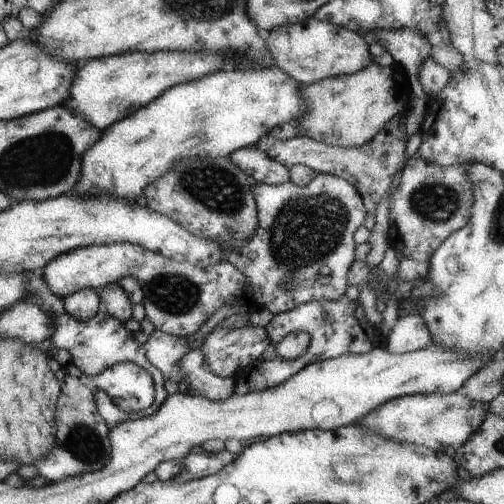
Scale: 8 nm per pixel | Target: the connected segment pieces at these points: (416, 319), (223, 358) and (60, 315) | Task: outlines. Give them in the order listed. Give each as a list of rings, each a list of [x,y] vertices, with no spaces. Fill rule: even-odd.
[[[417,313],[402,314],[386,338],[386,348],[391,353],[409,353],[427,348],[431,334]]]
[[[248,322],[236,330],[218,326],[204,338],[201,349],[214,373],[221,377],[234,377],[262,357],[270,343],[264,327]]]
[[[37,271],[23,272],[24,282],[27,286],[27,299],[32,303],[36,303],[40,308],[43,308],[52,318],[54,323],[53,333],[49,336],[48,342],[52,342],[56,348],[67,350],[71,356],[71,364],[75,364],[82,373],[96,376],[110,368],[113,364],[118,362],[134,362],[141,366],[152,378],[155,386],[155,401],[152,406],[146,410],[136,412],[126,412],[118,409],[110,400],[110,397],[104,392],[96,392],[94,395],[97,411],[99,415],[105,420],[105,423],[112,428],[118,423],[124,421],[133,421],[134,419],[141,419],[142,417],[154,414],[160,405],[168,398],[167,390],[164,383],[167,381],[164,375],[146,358],[146,348],[144,345],[138,344],[134,339],[134,332],[126,330],[117,318],[106,313],[96,313],[91,319],[78,320],[70,316],[65,311],[63,299],[57,297],[47,287],[46,281],[42,276],[37,274]]]

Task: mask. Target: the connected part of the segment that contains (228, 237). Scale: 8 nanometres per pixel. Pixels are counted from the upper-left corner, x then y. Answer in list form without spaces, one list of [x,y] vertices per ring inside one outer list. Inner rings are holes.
[[[192,157],[178,161],[172,169],[144,189],[143,202],[146,202],[157,213],[169,216],[198,238],[219,241],[219,245],[224,250],[236,249],[246,243],[257,229],[259,221],[257,202],[251,189],[250,178],[235,164],[232,164],[229,157],[217,159]]]

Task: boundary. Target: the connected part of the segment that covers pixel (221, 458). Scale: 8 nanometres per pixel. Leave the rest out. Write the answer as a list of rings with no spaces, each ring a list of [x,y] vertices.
[[[226,448],[210,454],[188,453],[183,458],[182,472],[172,481],[181,483],[216,474],[234,462],[237,456]]]

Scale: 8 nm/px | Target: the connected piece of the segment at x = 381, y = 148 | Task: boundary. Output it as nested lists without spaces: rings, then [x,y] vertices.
[[[404,113],[396,114],[374,135],[374,138],[371,138],[370,142],[361,147],[335,147],[302,135],[296,135],[285,141],[264,135],[256,142],[256,146],[281,162],[287,169],[294,165],[306,165],[315,173],[326,173],[347,180],[360,193],[367,212],[375,214],[378,203],[391,190],[393,178],[401,172],[407,160],[405,124]]]

